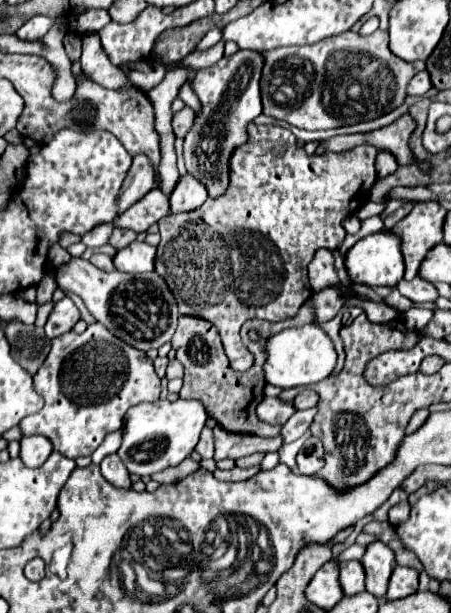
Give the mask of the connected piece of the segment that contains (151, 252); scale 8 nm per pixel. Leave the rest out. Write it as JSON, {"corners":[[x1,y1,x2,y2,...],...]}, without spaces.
{"corners":[[135,240,113,256,113,264,115,270,119,272,139,274,153,270,153,258,155,258,155,248,145,244,143,240]]}

